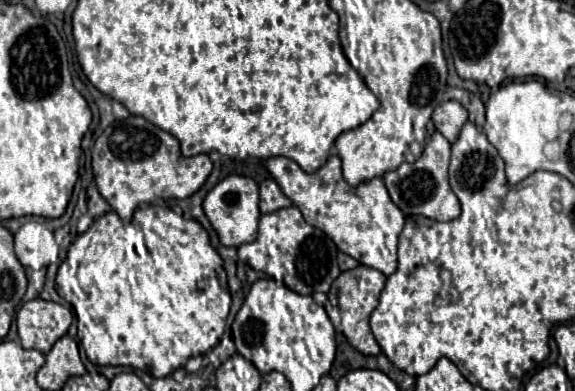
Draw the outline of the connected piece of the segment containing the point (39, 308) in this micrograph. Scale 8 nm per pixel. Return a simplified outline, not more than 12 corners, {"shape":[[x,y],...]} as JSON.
{"shape":[[32,299],[16,315],[24,349],[48,353],[72,323],[70,308]]}

